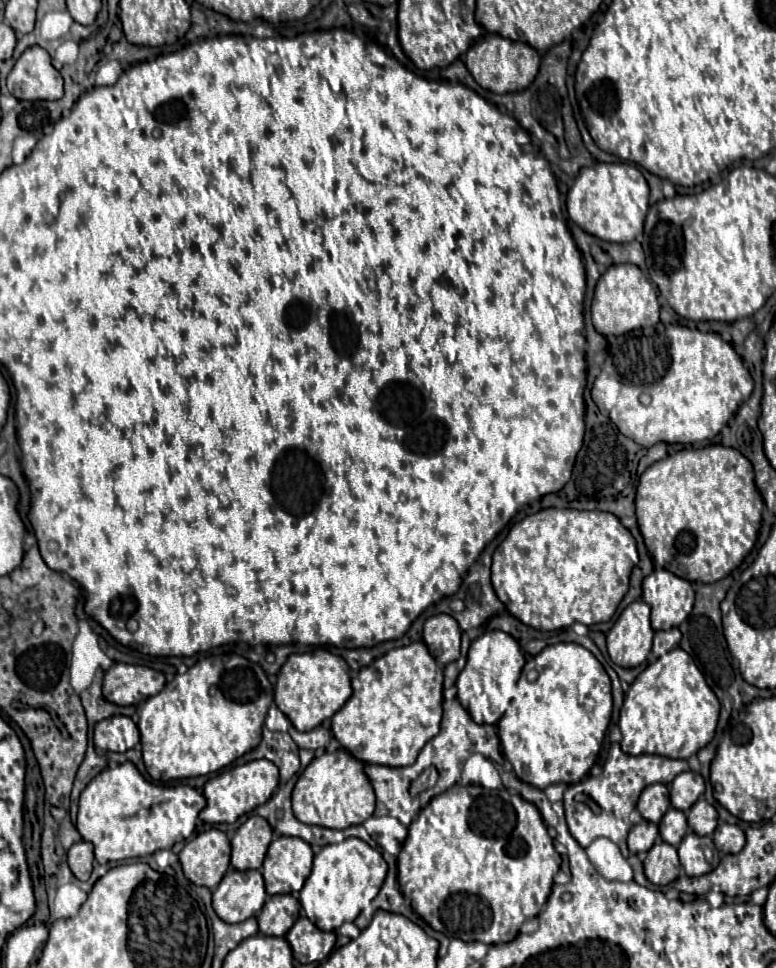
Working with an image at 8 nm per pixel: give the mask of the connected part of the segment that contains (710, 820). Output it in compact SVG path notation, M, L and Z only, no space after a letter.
M700 798L690 810L688 810L688 824L690 828L698 834L698 836L710 836L716 828L718 822L718 814L714 810L714 806L710 806L704 798Z

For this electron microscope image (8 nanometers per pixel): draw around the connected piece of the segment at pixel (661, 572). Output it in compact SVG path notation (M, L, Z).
M656 568L642 582L642 600L652 608L652 628L670 630L686 620L694 606L692 584L664 568Z

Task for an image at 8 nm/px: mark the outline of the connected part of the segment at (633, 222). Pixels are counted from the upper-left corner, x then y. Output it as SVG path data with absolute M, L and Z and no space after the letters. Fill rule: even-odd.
M596 162L582 168L574 178L572 188L568 190L566 210L570 220L574 220L582 230L592 236L598 236L606 242L632 242L638 232L642 232L648 212L646 178L634 164L628 162Z

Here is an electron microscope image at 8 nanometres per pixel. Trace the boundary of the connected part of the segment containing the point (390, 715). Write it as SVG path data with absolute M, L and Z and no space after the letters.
M412 642L410 646L404 646L404 648L394 648L390 652L386 652L384 656L376 658L370 666L364 666L358 676L352 680L352 696L348 698L348 702L332 716L332 734L334 738L342 744L342 748L346 748L356 760L360 762L366 762L366 764L384 764L384 766L410 766L416 762L420 750L424 748L424 744L434 738L438 732L440 732L440 720L442 720L442 682L444 682L444 674L442 674L442 668L438 666L438 662L434 662L432 654L426 650L426 644L424 642Z

